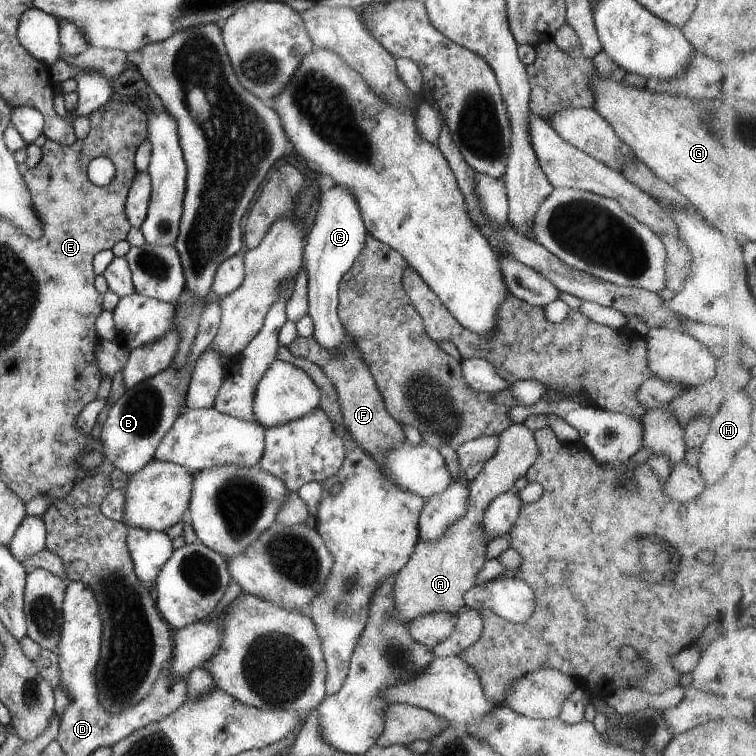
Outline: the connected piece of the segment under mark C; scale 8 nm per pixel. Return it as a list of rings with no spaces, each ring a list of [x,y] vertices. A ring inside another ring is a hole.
[[[333,185],[318,195],[317,214],[304,238],[301,264],[307,272],[305,280],[308,298],[307,314],[313,323],[313,332],[310,337],[325,350],[333,350],[333,348],[339,348],[348,339],[336,313],[338,284],[343,274],[354,263],[359,252],[363,250],[367,230],[361,220],[355,198],[351,196],[346,185],[343,188]]]

